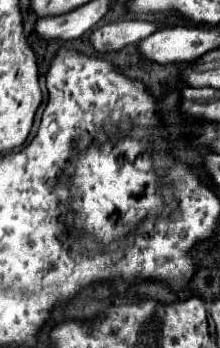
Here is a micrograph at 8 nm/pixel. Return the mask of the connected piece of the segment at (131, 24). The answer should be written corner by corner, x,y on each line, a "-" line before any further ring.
125,20
107,24
103,28
97,28
91,32
89,42
97,52
117,52
129,44
137,44
145,36
153,34
157,30
157,24
153,22
141,22
141,20

